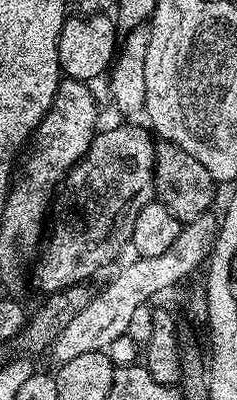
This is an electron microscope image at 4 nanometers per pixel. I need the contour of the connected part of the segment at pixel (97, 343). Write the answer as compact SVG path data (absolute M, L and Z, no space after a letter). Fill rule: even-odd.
M208 213L197 217L197 221L184 223L177 233L177 241L165 249L158 257L135 257L132 263L127 263L107 283L104 291L100 290L89 305L73 318L57 341L52 344L49 355L55 358L56 364L73 361L81 353L107 351L117 337L127 333L129 321L137 305L150 304L154 295L167 291L178 285L182 279L187 279L195 270L202 268L208 262L210 253L215 248L215 238L219 236L220 220L214 219L214 214Z

